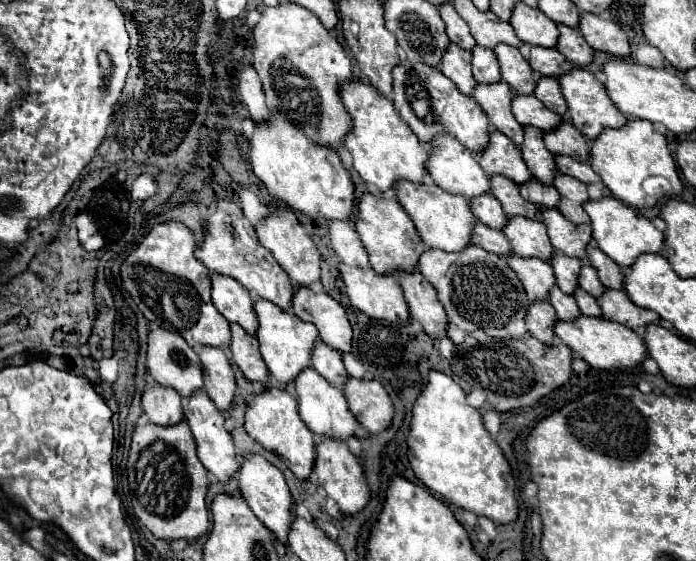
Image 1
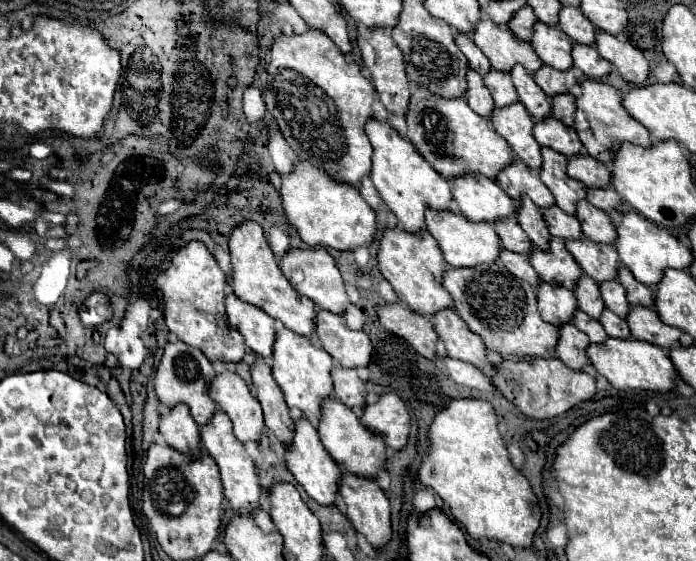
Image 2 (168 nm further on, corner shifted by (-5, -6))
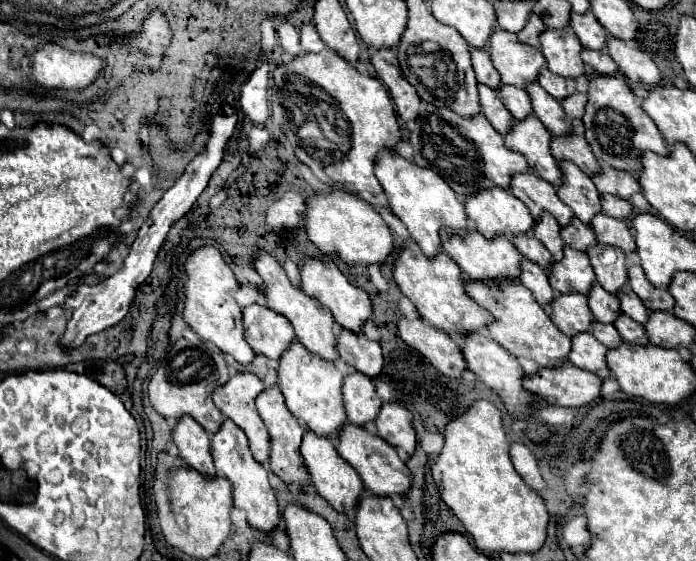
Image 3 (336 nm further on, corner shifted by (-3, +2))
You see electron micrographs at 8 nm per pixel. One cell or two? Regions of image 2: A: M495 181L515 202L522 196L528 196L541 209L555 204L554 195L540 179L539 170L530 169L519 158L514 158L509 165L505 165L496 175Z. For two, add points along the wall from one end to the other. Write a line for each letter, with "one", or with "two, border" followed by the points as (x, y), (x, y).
A: one

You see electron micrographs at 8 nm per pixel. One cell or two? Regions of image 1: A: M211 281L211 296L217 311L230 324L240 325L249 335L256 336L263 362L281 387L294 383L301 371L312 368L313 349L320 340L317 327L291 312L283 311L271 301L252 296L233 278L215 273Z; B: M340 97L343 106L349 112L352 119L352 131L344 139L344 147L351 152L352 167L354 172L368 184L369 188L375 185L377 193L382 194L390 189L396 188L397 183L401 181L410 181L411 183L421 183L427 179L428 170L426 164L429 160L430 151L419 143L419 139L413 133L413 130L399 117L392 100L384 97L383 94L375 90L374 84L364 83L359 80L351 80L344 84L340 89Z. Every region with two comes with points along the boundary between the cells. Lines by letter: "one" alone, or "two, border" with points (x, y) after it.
A: two, border (256, 298), (253, 303), (258, 321), (256, 335)
B: one

